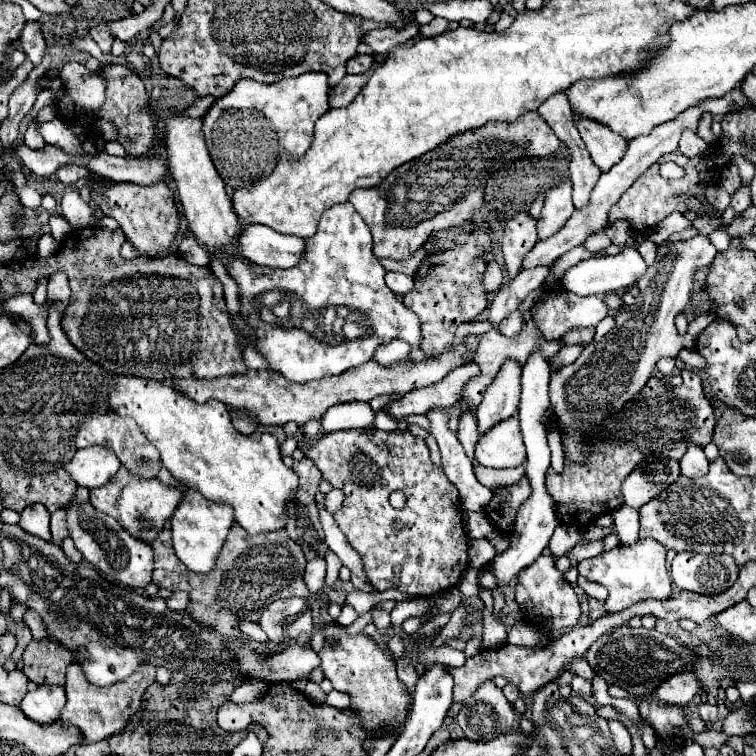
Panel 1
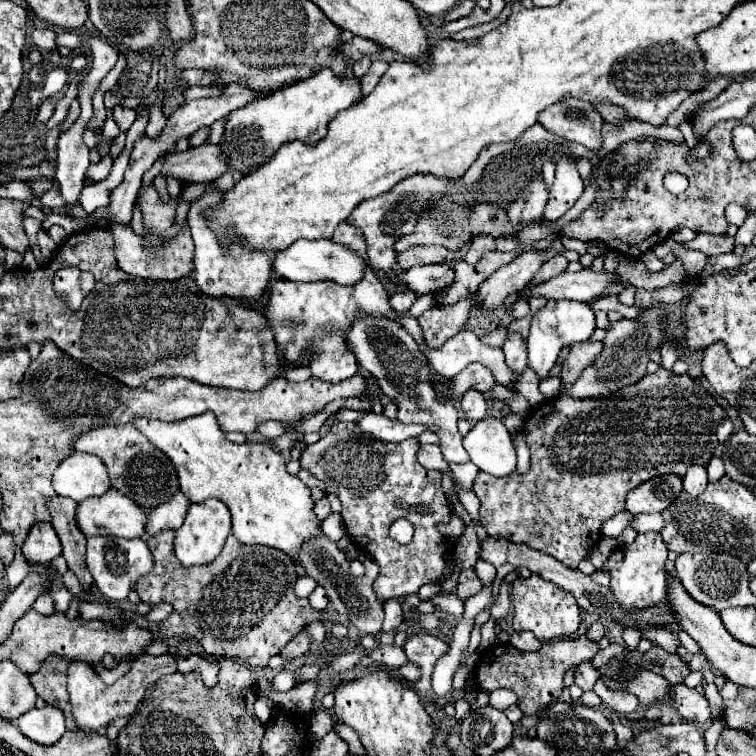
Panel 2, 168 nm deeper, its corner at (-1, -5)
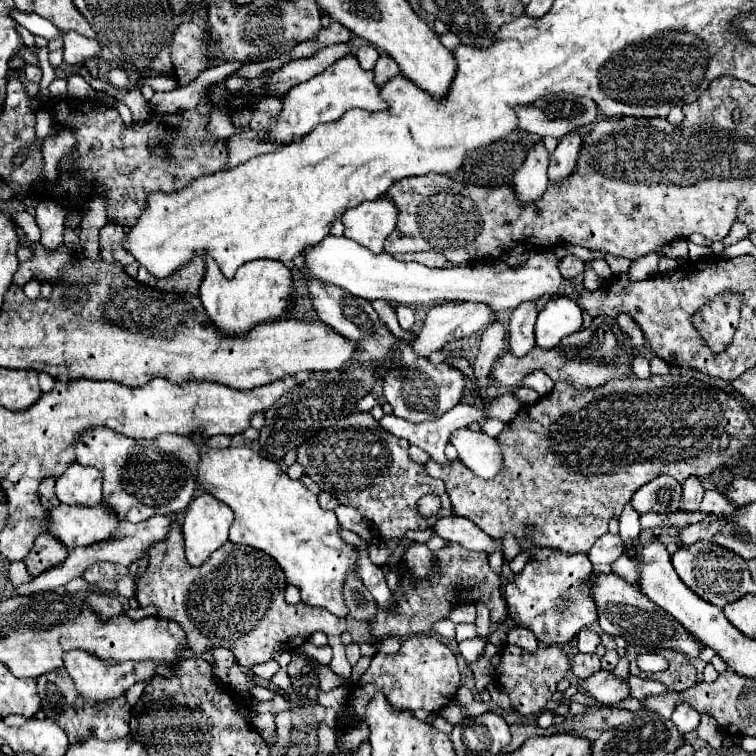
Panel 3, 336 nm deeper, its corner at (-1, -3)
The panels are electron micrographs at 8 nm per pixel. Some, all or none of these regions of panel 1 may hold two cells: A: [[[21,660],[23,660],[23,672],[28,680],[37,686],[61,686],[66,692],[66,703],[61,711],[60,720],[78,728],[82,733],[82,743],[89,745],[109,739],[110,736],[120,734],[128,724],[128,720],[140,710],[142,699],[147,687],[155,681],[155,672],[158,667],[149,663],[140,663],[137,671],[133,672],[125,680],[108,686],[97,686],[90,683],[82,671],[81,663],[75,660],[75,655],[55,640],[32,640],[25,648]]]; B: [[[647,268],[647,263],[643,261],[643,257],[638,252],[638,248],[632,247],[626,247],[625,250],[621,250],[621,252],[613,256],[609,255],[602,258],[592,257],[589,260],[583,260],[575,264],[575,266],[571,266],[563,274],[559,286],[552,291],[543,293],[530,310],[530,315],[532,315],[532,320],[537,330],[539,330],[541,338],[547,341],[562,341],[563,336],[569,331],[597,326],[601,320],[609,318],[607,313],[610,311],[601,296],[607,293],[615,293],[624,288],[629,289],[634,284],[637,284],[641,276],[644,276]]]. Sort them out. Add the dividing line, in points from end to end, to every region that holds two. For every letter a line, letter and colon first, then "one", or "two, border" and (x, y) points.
A: two, border (75, 660), (66, 668), (64, 686)
B: two, border (559, 286), (561, 285), (579, 296), (591, 294), (600, 296)

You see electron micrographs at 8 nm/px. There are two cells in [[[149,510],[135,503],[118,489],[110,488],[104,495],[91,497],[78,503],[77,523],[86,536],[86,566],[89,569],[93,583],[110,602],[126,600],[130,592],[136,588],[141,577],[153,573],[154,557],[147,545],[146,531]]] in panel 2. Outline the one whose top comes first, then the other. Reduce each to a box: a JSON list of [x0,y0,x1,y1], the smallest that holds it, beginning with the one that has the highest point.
[[77,488,149,539],[86,534,154,602]]

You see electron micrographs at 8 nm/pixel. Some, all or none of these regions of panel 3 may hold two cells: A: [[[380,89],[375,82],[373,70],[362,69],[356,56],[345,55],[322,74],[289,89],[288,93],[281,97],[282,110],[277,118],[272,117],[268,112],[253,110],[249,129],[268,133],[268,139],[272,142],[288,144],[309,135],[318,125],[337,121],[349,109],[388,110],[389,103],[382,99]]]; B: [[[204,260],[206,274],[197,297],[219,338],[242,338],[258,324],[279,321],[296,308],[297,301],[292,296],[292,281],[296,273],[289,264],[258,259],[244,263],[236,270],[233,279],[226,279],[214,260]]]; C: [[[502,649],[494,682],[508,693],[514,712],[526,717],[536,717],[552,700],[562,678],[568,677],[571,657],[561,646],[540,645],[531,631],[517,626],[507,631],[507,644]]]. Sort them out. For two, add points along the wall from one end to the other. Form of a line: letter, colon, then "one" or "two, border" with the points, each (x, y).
A: one
B: one
C: two, border (507, 644), (515, 644), (532, 652), (539, 644)

